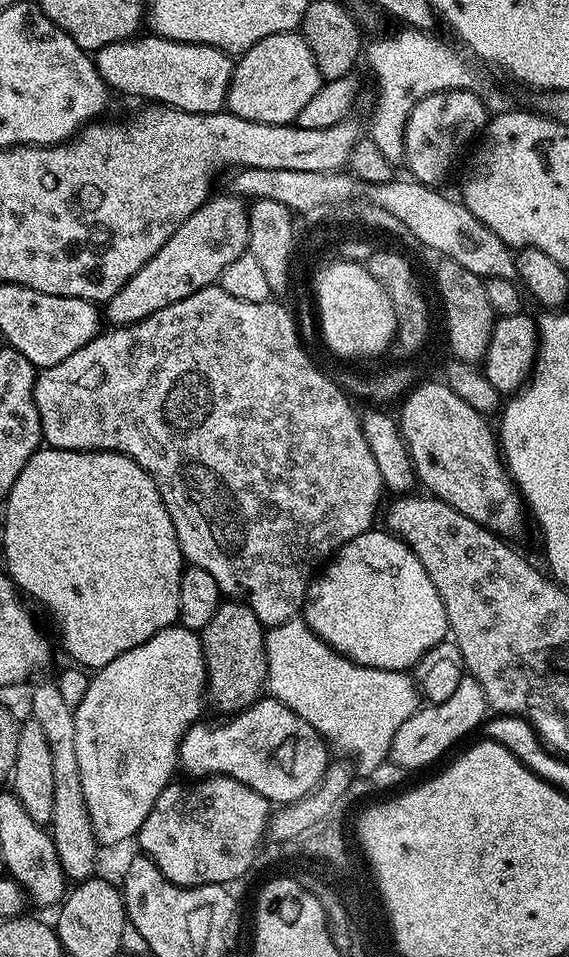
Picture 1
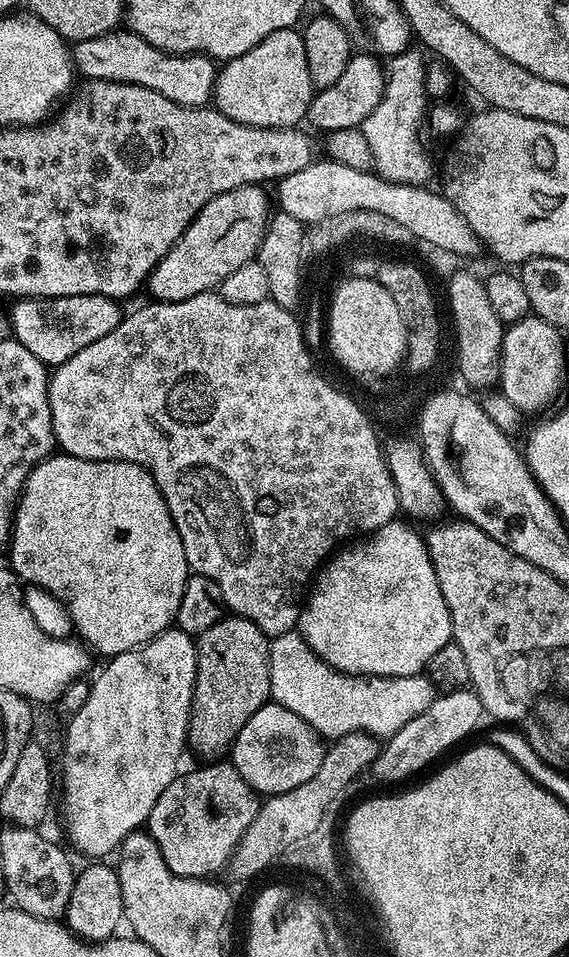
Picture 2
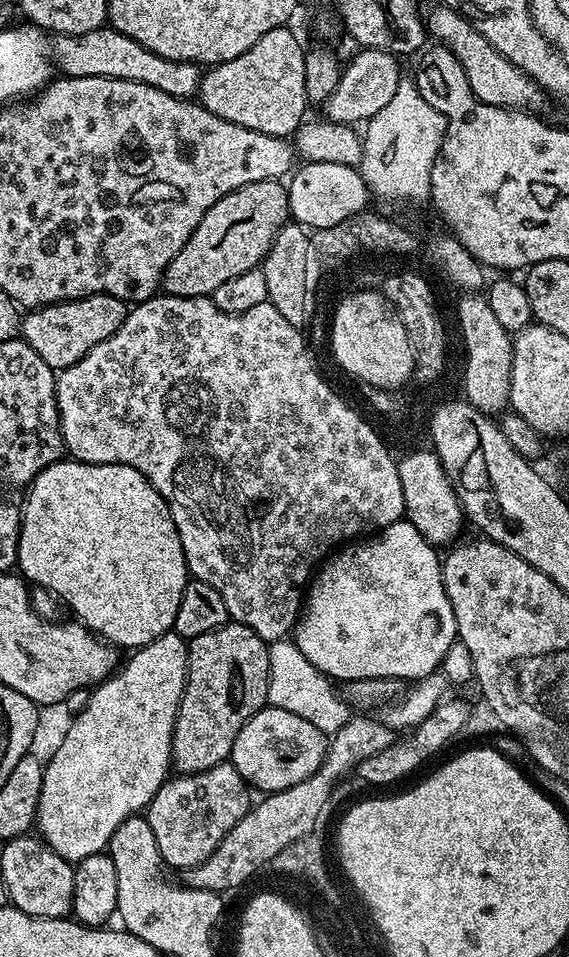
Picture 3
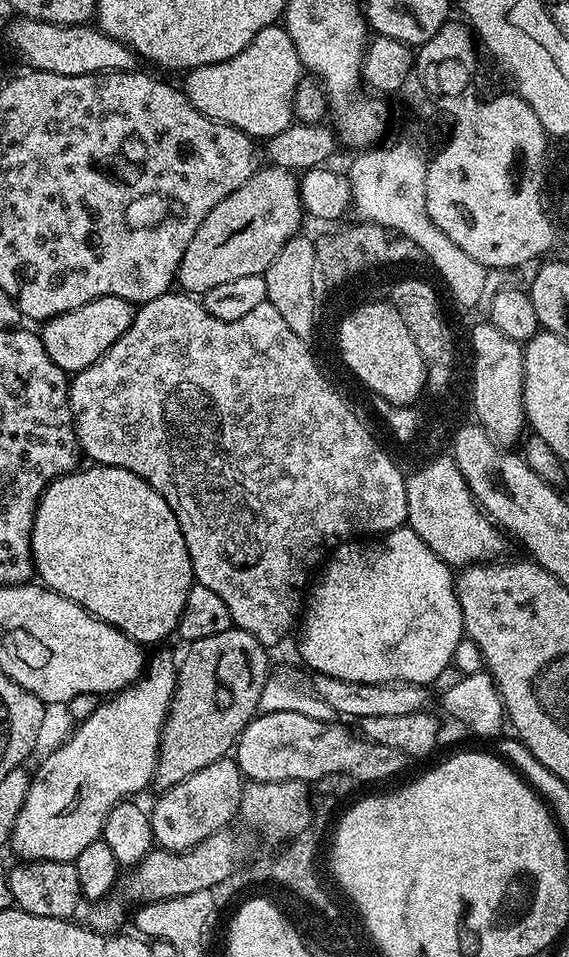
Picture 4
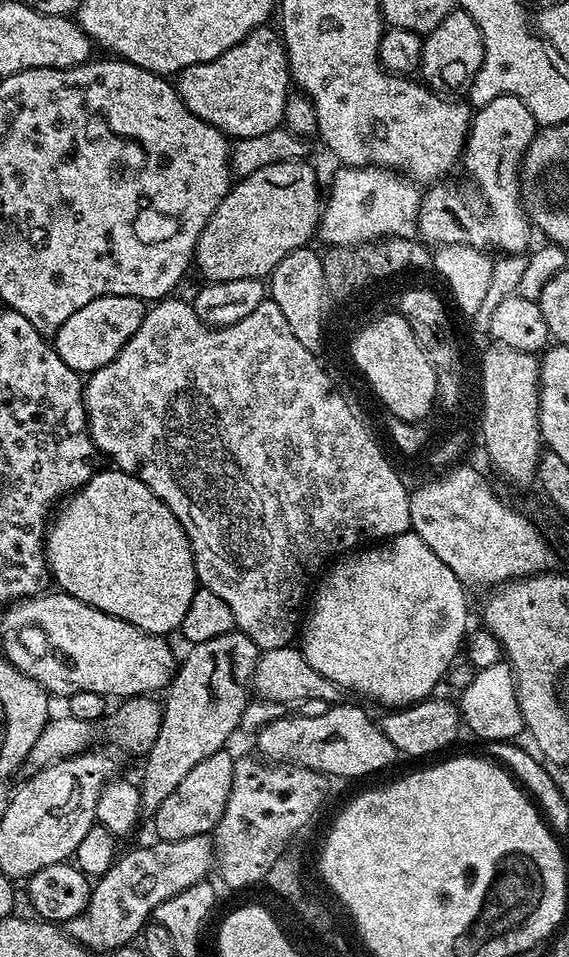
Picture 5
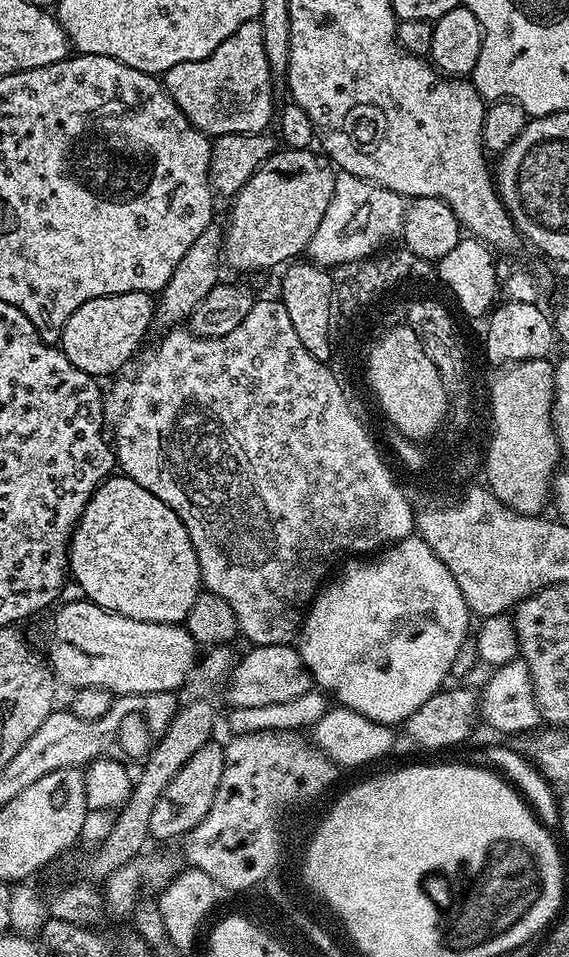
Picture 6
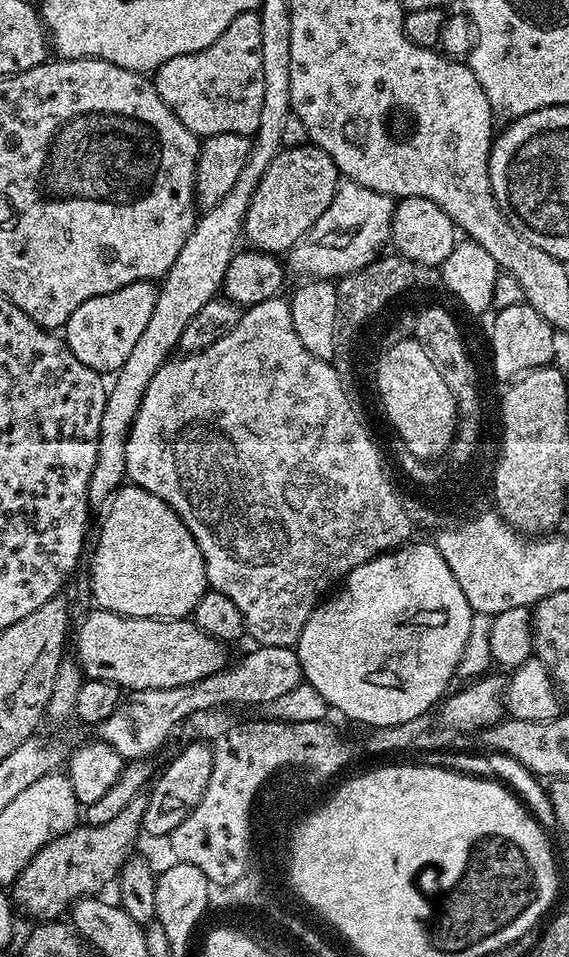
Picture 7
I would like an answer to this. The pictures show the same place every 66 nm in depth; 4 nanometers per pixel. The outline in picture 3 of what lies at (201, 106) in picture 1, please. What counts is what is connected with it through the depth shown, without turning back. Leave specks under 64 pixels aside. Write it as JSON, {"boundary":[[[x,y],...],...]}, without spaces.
{"boundary":[[[105,26],[77,36],[57,35],[55,40],[54,64],[63,75],[74,78],[122,78],[130,82],[142,82],[158,90],[166,90],[166,94],[179,100],[191,100],[200,91],[201,65],[162,58],[162,54],[146,50],[142,42],[126,38],[126,34],[122,34],[117,28]]]}

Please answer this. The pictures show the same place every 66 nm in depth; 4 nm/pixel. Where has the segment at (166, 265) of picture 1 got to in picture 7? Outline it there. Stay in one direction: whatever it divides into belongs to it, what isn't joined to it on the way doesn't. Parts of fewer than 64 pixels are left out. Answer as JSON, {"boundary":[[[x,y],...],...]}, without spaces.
{"boundary":[[[311,142],[297,148],[284,148],[274,162],[266,166],[266,174],[262,174],[258,190],[254,190],[254,198],[246,210],[243,239],[248,239],[253,249],[262,252],[291,252],[294,245],[308,233],[310,226],[322,218],[341,183],[342,177],[334,166],[334,158],[330,158],[326,150]]]}

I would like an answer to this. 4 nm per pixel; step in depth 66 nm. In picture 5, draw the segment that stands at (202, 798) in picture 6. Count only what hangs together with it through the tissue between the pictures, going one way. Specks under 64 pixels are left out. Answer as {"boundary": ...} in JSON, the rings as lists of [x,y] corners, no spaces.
{"boundary":[[[221,750],[210,754],[210,758],[198,762],[186,778],[158,806],[154,817],[156,823],[156,836],[161,840],[181,840],[182,838],[194,838],[195,836],[207,836],[219,824],[223,811],[226,810],[227,799],[230,797],[231,783],[234,782],[236,760],[228,753]]]}

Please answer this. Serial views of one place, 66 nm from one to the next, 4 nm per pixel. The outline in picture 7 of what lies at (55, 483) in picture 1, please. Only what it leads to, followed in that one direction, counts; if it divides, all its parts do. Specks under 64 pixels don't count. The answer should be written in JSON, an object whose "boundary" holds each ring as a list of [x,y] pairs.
{"boundary":[[[131,482],[117,488],[104,510],[100,536],[92,554],[95,607],[143,620],[191,617],[209,586],[202,550],[178,513],[162,498]]]}

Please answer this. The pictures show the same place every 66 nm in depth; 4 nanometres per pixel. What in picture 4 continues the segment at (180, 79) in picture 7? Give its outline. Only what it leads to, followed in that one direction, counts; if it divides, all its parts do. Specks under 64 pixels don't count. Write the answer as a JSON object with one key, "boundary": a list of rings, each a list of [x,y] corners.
{"boundary":[[[274,23],[266,26],[266,30],[258,30],[258,34],[250,38],[250,46],[234,54],[234,58],[226,58],[226,62],[214,62],[191,69],[183,77],[185,80],[184,84],[182,83],[182,91],[194,106],[194,110],[206,114],[206,118],[217,120],[226,126],[234,126],[257,141],[267,142],[274,134],[282,134],[282,130],[293,124],[292,107],[296,101],[301,75],[298,50],[294,50],[290,34],[279,23]]]}

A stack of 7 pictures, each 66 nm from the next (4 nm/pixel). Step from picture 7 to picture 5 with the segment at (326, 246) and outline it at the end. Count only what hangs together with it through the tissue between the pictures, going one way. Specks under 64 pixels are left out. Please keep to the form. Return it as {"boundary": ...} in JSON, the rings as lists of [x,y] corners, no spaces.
{"boundary":[[[337,167],[332,176],[332,194],[327,195],[322,208],[318,225],[319,239],[325,240],[325,245],[334,248],[351,248],[353,244],[370,244],[374,240],[397,236],[407,240],[417,239],[416,219],[420,209],[421,189],[403,174],[397,174],[386,168],[349,168]]]}

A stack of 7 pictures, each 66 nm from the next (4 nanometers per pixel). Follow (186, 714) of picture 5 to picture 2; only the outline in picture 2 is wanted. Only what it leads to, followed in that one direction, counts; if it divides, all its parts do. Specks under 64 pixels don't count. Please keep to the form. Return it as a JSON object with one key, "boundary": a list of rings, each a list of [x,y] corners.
{"boundary":[[[235,614],[225,615],[224,619],[214,622],[210,630],[201,636],[195,637],[196,641],[196,681],[194,682],[194,698],[190,710],[188,723],[187,747],[192,748],[204,758],[216,758],[219,752],[227,753],[233,741],[236,740],[238,730],[250,722],[250,718],[262,705],[269,703],[272,687],[270,686],[270,666],[268,665],[269,637],[265,636],[254,622]]]}

